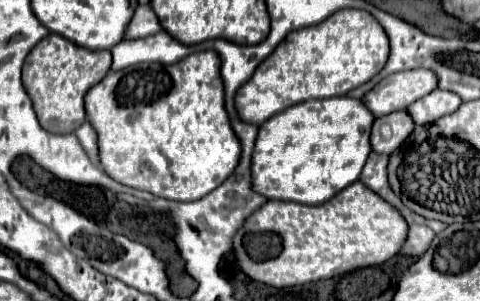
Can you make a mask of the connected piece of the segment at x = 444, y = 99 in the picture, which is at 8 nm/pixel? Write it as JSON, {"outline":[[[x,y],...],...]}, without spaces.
{"outline":[[[436,89],[428,97],[414,101],[414,105],[410,105],[408,113],[412,115],[414,123],[428,125],[428,123],[434,123],[436,119],[440,119],[442,115],[454,113],[460,105],[462,105],[462,99],[456,93]]]}

